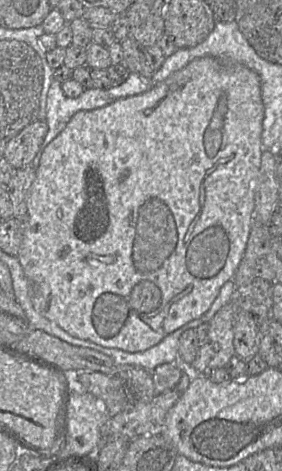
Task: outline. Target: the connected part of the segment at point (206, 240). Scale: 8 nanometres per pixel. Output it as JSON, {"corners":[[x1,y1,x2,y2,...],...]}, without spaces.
{"corners":[[213,57,191,61,141,94,76,112,43,150,35,179,26,195,27,220,22,222,23,234,17,258,32,283,35,310,74,337,130,353,153,347,167,335,206,313,223,284,233,279,245,253,255,208,255,181,263,152,263,118,258,74,242,64,222,63]]}

